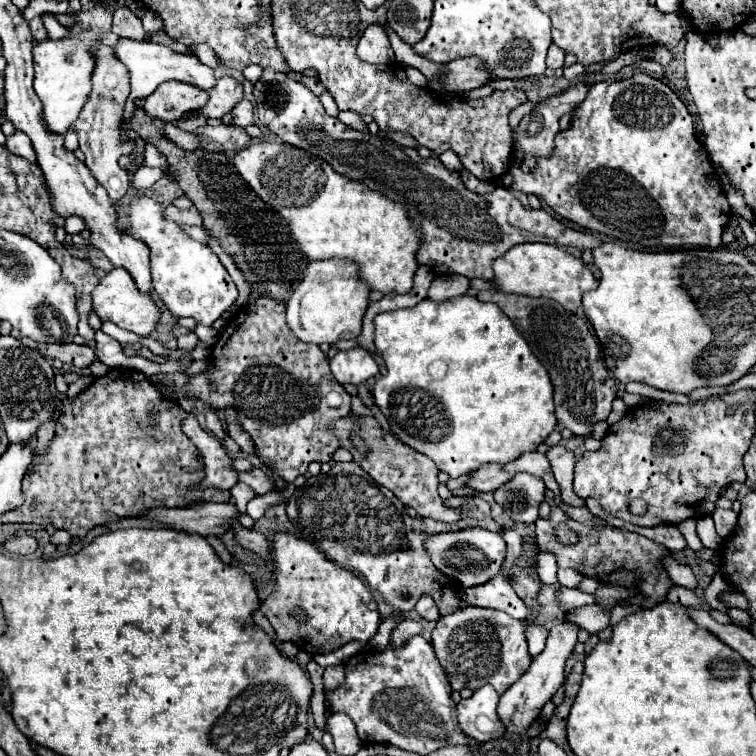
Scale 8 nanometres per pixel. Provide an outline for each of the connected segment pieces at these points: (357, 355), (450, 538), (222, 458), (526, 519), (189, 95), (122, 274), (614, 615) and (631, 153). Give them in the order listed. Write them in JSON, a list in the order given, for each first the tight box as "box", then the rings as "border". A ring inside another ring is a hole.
[{"box":[331,346,379,384],"border":[[[355,346],[347,352],[337,352],[331,360],[331,372],[339,384],[363,384],[379,374],[379,366],[371,352]]]},{"box":[425,528,505,588],"border":[[[465,528],[459,532],[441,532],[427,536],[425,552],[431,556],[435,568],[439,568],[445,576],[451,576],[461,588],[471,588],[485,584],[491,580],[505,560],[505,540],[497,532],[489,532],[483,528]]]},{"box":[183,414,239,490],"border":[[[187,414],[185,424],[183,424],[183,432],[199,448],[199,452],[205,460],[207,478],[201,482],[201,486],[203,488],[215,486],[221,490],[229,490],[231,486],[235,486],[239,480],[239,472],[231,470],[233,460],[229,458],[227,450],[221,446],[221,442],[217,438],[209,436],[205,430],[201,430],[201,426],[193,414]]]},{"box":[493,472,545,524],"border":[[[521,472],[503,484],[503,488],[497,488],[493,498],[515,522],[533,524],[539,518],[537,508],[545,498],[545,484],[537,476]]]},{"box":[145,82,207,122],"border":[[[165,82],[145,100],[145,112],[163,122],[177,122],[185,112],[207,104],[207,92],[183,82]]]},{"box":[93,268,161,336],"border":[[[115,268],[107,272],[105,278],[101,278],[97,288],[93,290],[93,308],[101,320],[111,320],[119,328],[129,330],[137,336],[149,336],[157,328],[161,318],[161,310],[151,298],[151,294],[143,296],[143,292],[139,292],[139,288],[135,286],[135,280],[131,278],[131,274],[123,268]]]},{"box":[610,605,638,626],"border":[[[619,605],[615,606],[611,610],[610,625],[615,626],[616,624],[618,624],[624,617],[632,614],[632,612],[636,610],[636,607],[638,607],[638,605],[629,605],[626,607]]]},{"box":[511,72,731,248],"border":[[[635,72],[621,80],[603,80],[591,86],[585,102],[573,112],[573,124],[555,136],[555,152],[543,160],[537,160],[535,170],[523,174],[519,168],[511,168],[513,190],[535,194],[559,216],[625,240],[641,244],[643,248],[719,248],[721,234],[731,218],[729,202],[721,190],[719,174],[709,162],[703,144],[695,138],[693,118],[679,96],[661,80],[649,74]],[[627,208],[643,208],[645,216],[627,222],[623,218]]]}]

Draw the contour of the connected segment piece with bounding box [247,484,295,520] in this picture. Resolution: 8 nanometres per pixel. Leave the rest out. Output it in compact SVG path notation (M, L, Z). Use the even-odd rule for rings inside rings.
M287 484L287 488L283 492L267 492L263 496L255 496L249 504L247 504L247 514L253 518L253 520L259 520L265 510L269 510L271 506L275 504L281 504L281 502L287 502L291 498L291 492L295 492L295 484Z

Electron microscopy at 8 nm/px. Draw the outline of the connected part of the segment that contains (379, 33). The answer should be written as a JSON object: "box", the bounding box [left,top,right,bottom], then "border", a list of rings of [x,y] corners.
{"box":[357,26,395,64],"border":[[[369,26],[357,46],[357,54],[369,64],[393,64],[395,54],[383,26]]]}

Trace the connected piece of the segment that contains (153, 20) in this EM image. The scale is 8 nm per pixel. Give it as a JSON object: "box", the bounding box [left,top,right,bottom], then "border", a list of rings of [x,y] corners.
{"box":[143,10,165,32],"border":[[[147,10],[145,16],[143,16],[143,28],[145,28],[147,32],[165,32],[165,28],[163,28],[163,18],[157,16],[157,14],[151,12],[151,10]]]}

